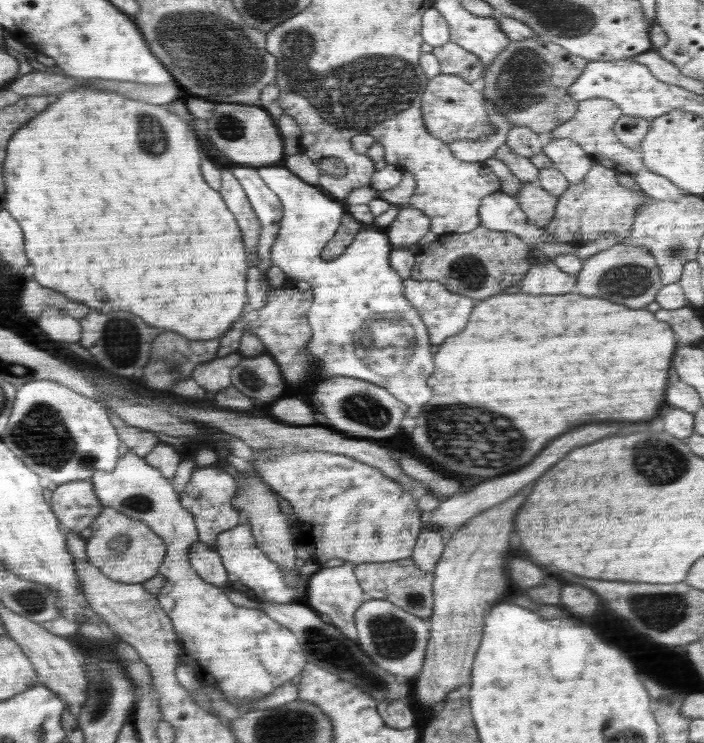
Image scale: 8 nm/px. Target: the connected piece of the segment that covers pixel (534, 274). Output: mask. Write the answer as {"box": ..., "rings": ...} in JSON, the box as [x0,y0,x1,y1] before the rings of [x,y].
{"box":[519,261,576,294],"rings":[[[548,261],[531,266],[519,285],[526,294],[566,294],[572,292],[576,277],[562,272],[553,261]]]}

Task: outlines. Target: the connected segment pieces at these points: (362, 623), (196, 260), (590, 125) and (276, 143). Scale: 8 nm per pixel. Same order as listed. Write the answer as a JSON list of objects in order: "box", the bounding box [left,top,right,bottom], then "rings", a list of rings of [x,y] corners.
[{"box":[354,597,429,680],"rings":[[[366,597],[354,615],[357,642],[367,656],[382,670],[409,680],[422,670],[429,639],[429,623],[393,602]]]},{"box":[1,85,246,340],"rings":[[[76,85],[65,90],[56,104],[44,112],[44,116],[23,124],[16,131],[7,147],[7,155],[1,165],[4,184],[3,208],[6,209],[24,230],[24,246],[26,256],[34,266],[30,278],[48,286],[56,292],[66,294],[76,302],[84,302],[98,312],[112,310],[128,310],[140,316],[146,324],[154,328],[174,330],[184,334],[190,340],[212,340],[220,338],[226,330],[230,330],[232,322],[240,316],[246,296],[246,260],[244,260],[244,244],[242,234],[235,216],[226,208],[219,191],[212,190],[200,172],[201,162],[207,157],[202,143],[193,126],[182,120],[178,114],[166,110],[166,106],[146,104],[144,101],[130,100],[114,91],[93,89],[86,85]]]},{"box":[551,97,646,174],"rings":[[[604,97],[599,99],[590,99],[578,101],[577,112],[570,120],[564,122],[559,127],[551,130],[552,139],[572,139],[576,144],[582,147],[582,150],[592,158],[611,169],[616,169],[619,174],[634,174],[646,168],[641,149],[625,147],[618,137],[613,133],[615,122],[622,117],[623,114],[612,100]]]},{"box":[208,103,285,166],"rings":[[[218,103],[214,106],[214,116],[208,120],[208,134],[211,142],[216,145],[232,164],[252,164],[264,166],[278,160],[285,160],[283,156],[283,140],[280,138],[277,122],[262,107]]]}]

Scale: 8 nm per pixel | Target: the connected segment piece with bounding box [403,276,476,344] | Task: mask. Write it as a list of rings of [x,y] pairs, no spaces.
[[[411,276],[403,280],[404,296],[418,311],[424,321],[431,344],[442,344],[448,336],[464,330],[476,301],[460,293],[452,292],[435,280],[414,280]]]

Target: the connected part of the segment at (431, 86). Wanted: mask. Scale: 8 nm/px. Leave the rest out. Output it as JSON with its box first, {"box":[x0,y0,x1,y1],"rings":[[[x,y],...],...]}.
{"box":[421,74,495,144],"rings":[[[440,74],[429,80],[423,90],[421,114],[427,131],[441,141],[454,144],[459,140],[474,140],[495,131],[486,115],[485,98],[478,85],[468,84],[458,76]]]}

